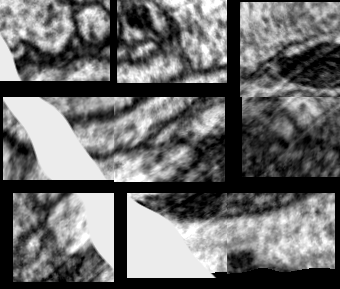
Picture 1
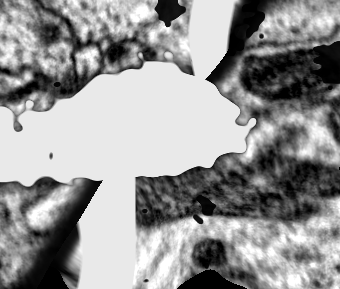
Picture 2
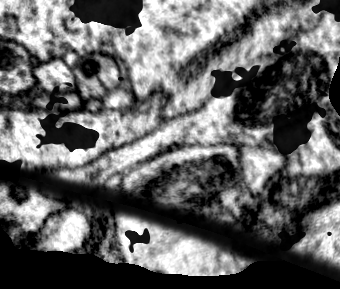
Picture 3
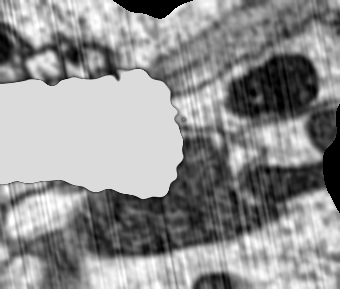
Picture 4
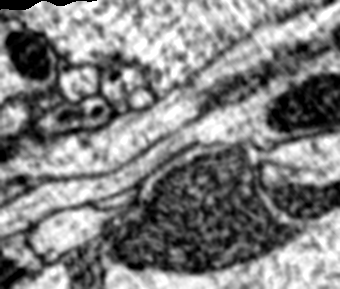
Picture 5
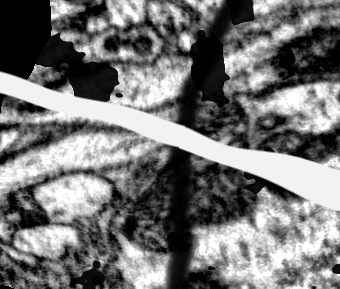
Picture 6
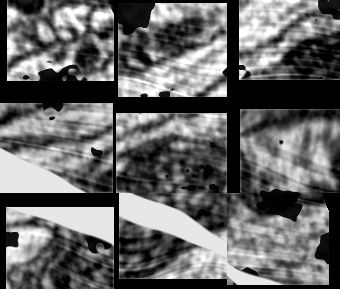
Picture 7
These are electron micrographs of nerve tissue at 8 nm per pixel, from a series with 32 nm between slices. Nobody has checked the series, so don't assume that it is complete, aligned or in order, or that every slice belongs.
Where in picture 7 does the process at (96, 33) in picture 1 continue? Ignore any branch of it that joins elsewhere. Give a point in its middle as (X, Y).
(69, 20)

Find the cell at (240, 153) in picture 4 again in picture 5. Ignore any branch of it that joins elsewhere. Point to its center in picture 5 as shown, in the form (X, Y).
(270, 174)

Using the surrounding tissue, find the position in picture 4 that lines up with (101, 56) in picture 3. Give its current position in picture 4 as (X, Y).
(93, 49)

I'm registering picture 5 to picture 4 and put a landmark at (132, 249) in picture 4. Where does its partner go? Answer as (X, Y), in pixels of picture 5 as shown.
(167, 263)

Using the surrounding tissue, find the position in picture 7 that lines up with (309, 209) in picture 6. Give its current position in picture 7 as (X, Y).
(283, 222)

